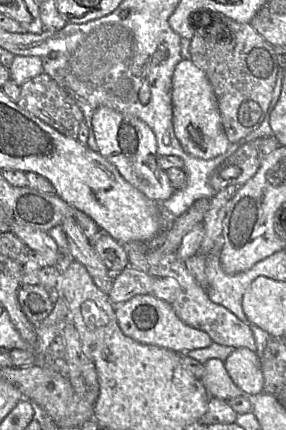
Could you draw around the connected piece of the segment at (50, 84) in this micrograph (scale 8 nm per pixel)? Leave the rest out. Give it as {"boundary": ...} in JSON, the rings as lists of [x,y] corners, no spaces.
{"boundary":[[[42,73],[20,86],[17,105],[66,137],[77,139],[84,115],[72,97]]]}

